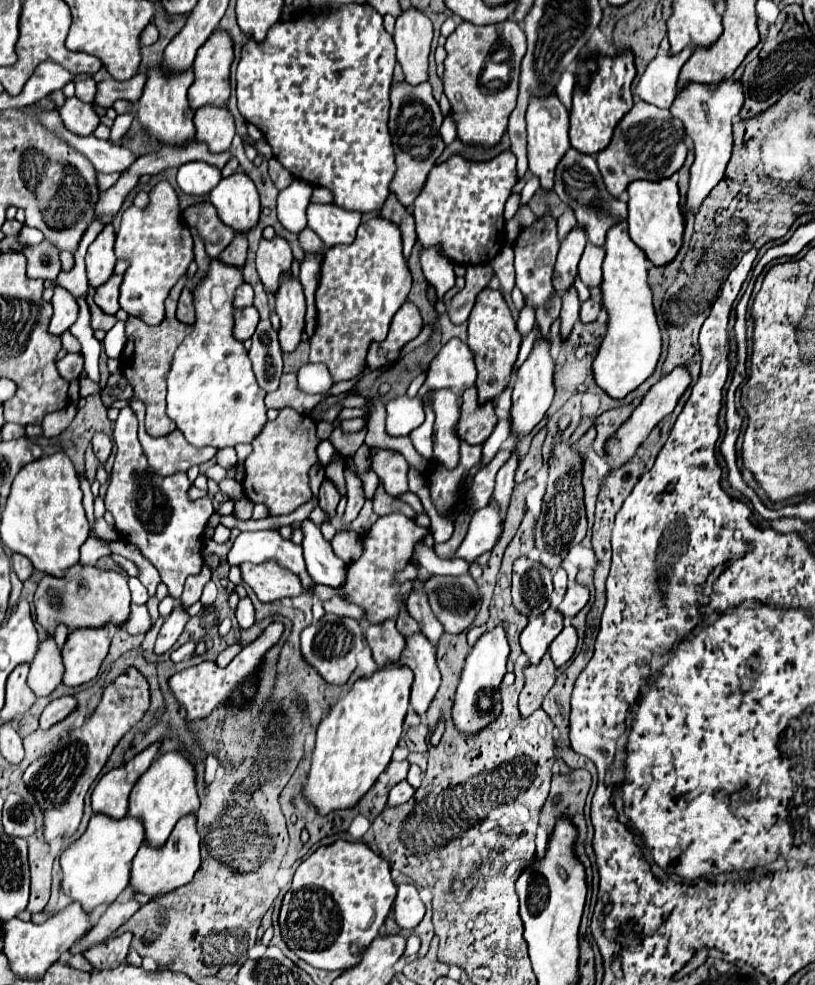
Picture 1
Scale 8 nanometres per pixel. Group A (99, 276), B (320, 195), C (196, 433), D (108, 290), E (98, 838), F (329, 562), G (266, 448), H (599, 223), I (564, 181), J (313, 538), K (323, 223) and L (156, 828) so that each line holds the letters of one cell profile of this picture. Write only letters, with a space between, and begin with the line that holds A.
A
B
C
D
E
F J
G
H I
K
L

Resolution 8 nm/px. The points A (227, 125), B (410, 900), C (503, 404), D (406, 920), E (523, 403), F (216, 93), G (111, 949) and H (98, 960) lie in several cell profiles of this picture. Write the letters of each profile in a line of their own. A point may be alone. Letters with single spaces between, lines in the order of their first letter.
A
B D
C
E
F
G H

